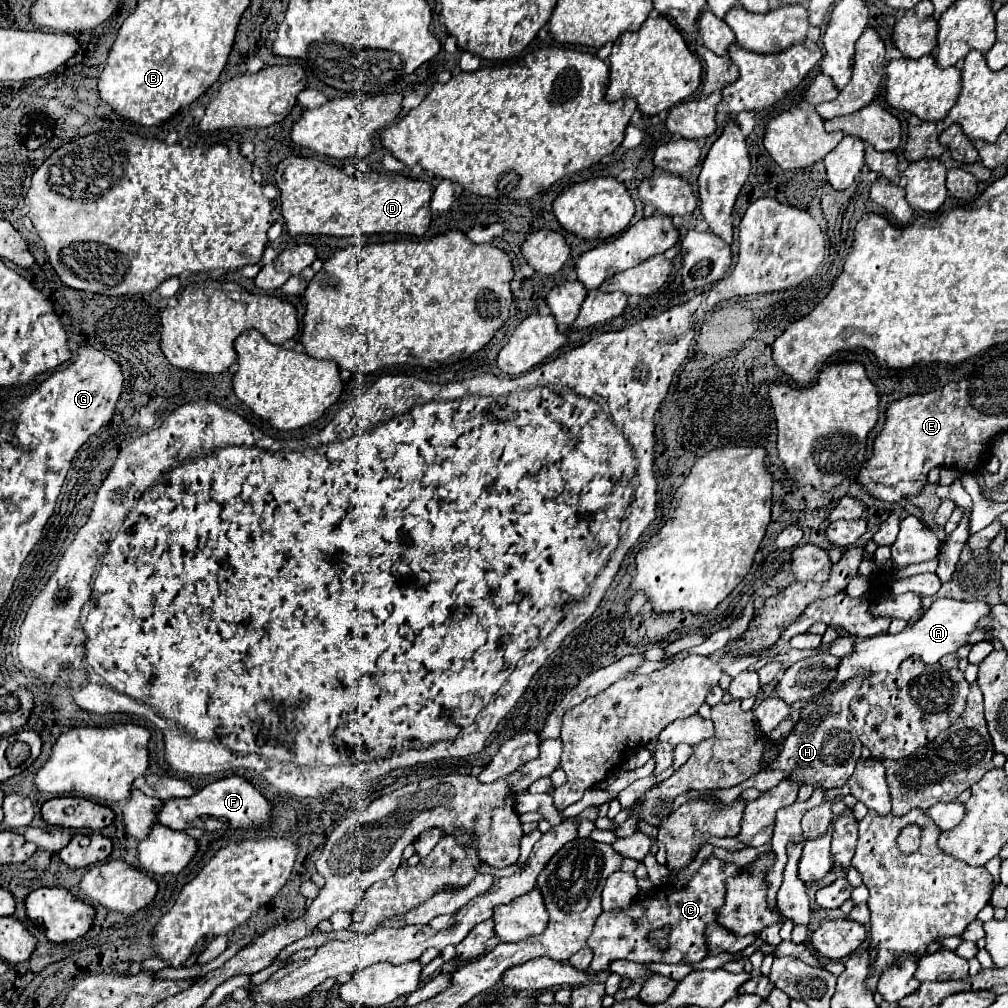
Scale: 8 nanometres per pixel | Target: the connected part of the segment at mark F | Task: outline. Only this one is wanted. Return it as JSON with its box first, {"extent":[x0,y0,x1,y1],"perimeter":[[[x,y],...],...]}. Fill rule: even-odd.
{"extent":[157,776,269,830],"perimeter":[[[229,776],[223,780],[217,780],[203,790],[195,792],[189,798],[177,798],[177,800],[165,800],[161,806],[161,812],[157,814],[157,822],[163,826],[169,826],[171,830],[187,830],[191,826],[205,828],[205,830],[217,830],[217,828],[249,828],[249,826],[261,826],[263,822],[269,822],[269,802],[263,798],[263,794],[253,788],[247,780],[241,776]],[[209,814],[211,820],[201,822],[199,816]]]}

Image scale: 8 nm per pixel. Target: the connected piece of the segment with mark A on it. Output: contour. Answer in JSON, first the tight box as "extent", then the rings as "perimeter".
{"extent":[825,598,991,692],"perimeter":[[[951,598],[935,600],[929,610],[925,610],[925,616],[913,624],[909,624],[899,634],[879,634],[873,638],[855,638],[855,652],[851,656],[845,656],[839,664],[837,678],[831,682],[831,686],[825,692],[837,690],[845,680],[851,676],[857,676],[861,672],[895,672],[899,664],[909,658],[921,658],[925,664],[939,662],[945,654],[957,652],[963,646],[969,646],[969,636],[977,630],[979,620],[989,616],[991,606],[987,602],[959,602]]]}

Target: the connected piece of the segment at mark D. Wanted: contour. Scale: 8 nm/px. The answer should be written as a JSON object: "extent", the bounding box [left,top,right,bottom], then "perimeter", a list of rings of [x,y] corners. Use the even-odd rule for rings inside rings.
{"extent":[275,156,431,237],"perimeter":[[[289,156],[279,162],[275,184],[281,190],[281,214],[289,234],[327,234],[359,237],[359,234],[413,234],[423,236],[431,222],[431,184],[395,172],[365,172],[347,176],[343,170],[313,158]]]}

